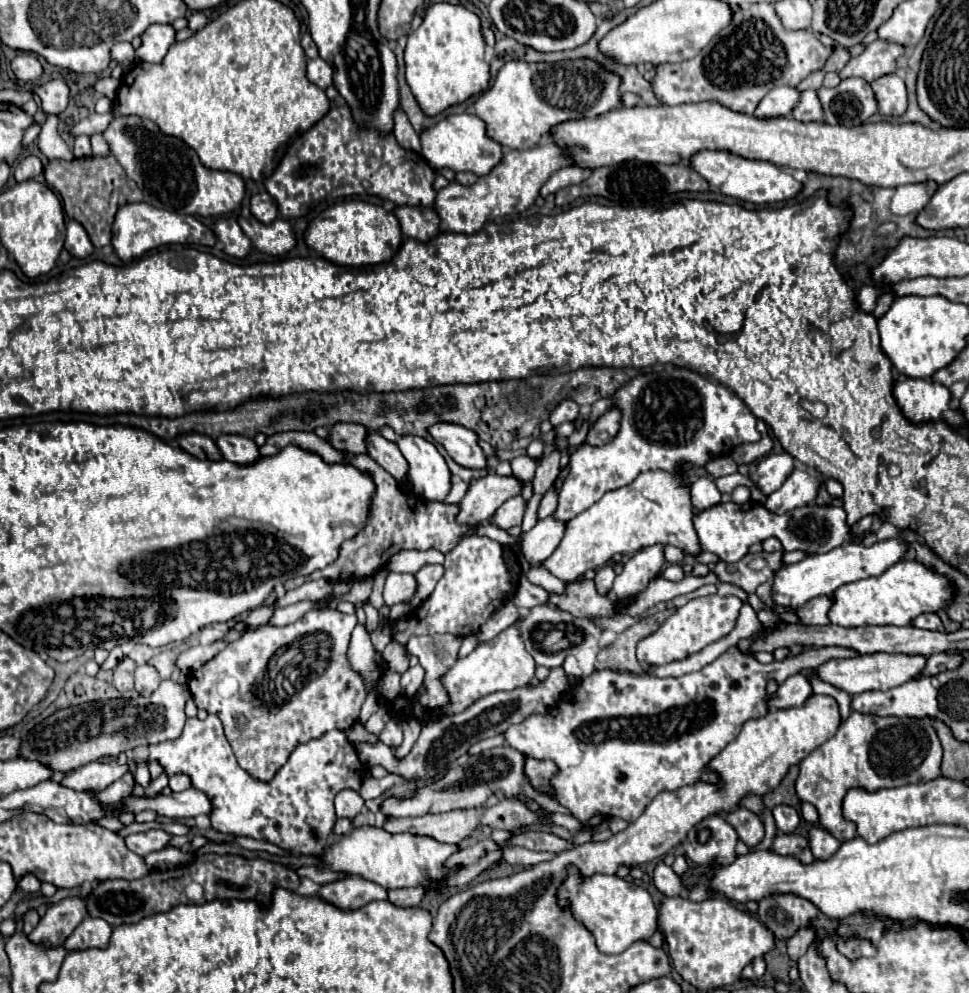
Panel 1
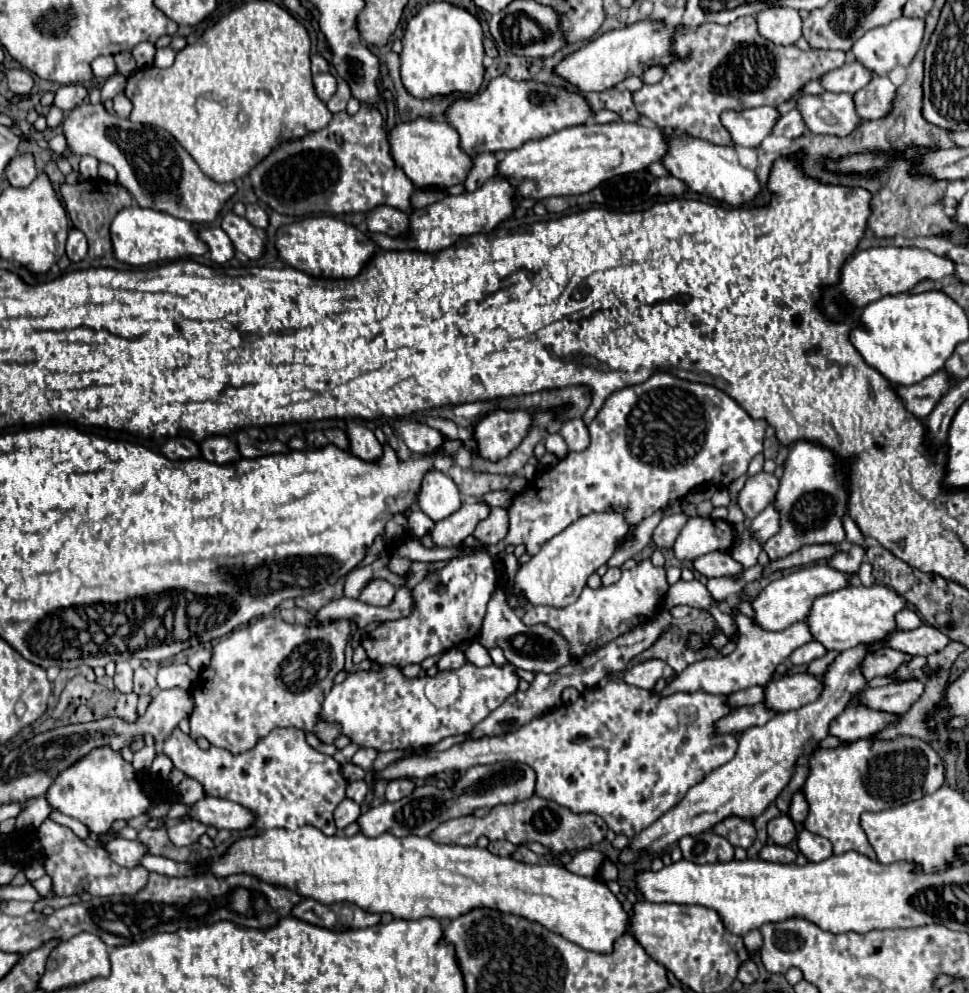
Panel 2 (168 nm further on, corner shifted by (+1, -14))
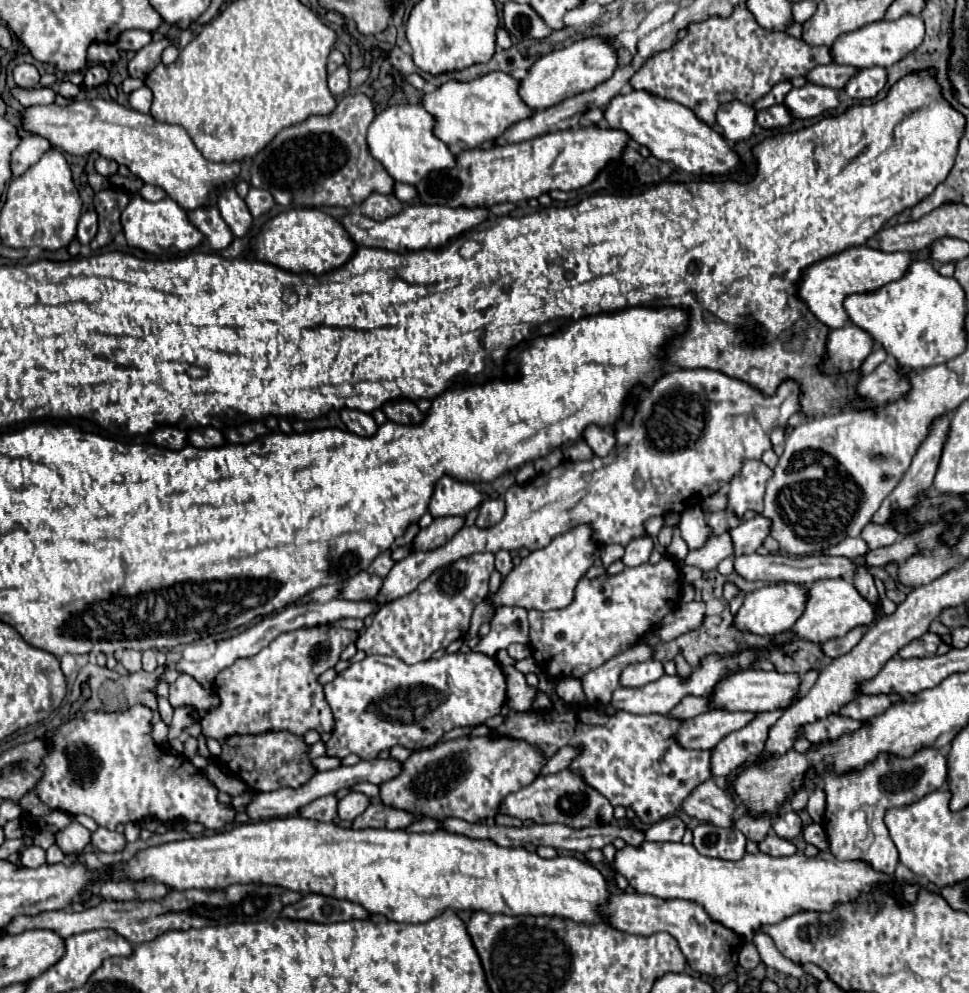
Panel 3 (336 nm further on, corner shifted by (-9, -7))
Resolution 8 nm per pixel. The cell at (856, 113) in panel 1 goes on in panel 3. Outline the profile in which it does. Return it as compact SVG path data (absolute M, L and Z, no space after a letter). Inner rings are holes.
M806 83L802 89L792 89L784 105L790 109L790 113L798 119L810 119L810 117L820 117L822 113L836 109L840 105L838 99L838 89L832 87L822 87L814 83Z

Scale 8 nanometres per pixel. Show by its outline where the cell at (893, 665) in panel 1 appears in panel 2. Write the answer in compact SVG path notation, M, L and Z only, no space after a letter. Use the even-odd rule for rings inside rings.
M788 674L764 684L764 706L776 712L790 712L814 702L820 692L822 684L818 678L808 674Z

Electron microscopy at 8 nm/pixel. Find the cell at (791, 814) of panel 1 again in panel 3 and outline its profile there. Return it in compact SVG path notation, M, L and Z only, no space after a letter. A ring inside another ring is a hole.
M784 811L774 819L774 831L782 839L794 839L802 831L802 821L796 811Z

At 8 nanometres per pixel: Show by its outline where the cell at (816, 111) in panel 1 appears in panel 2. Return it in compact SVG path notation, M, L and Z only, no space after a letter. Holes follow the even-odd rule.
M790 110L786 114L782 114L776 120L776 126L772 128L772 136L784 136L784 138L798 138L802 136L806 130L806 124L800 116L798 110Z

